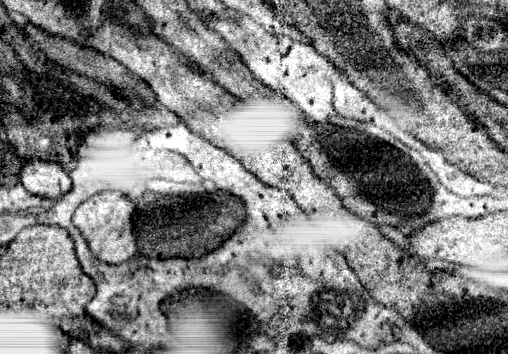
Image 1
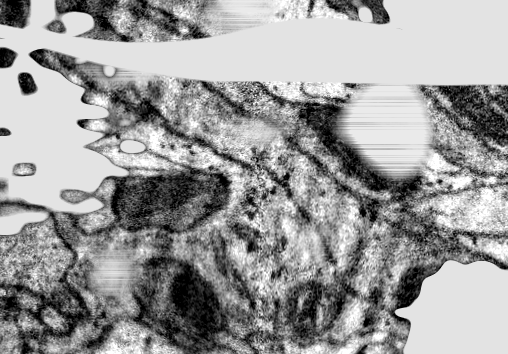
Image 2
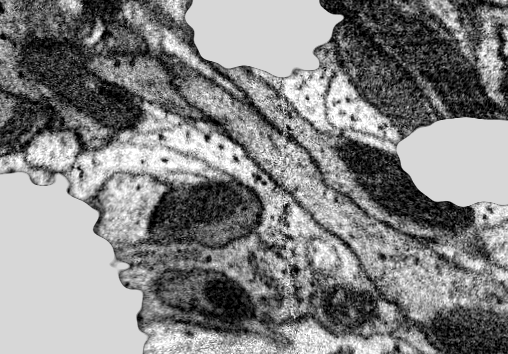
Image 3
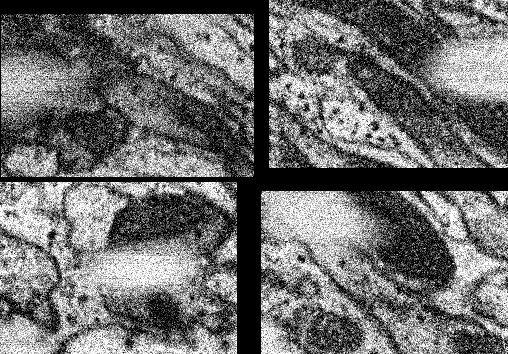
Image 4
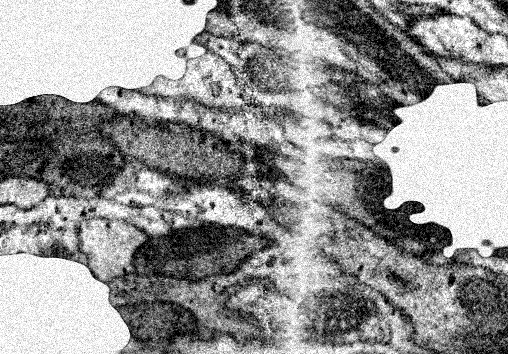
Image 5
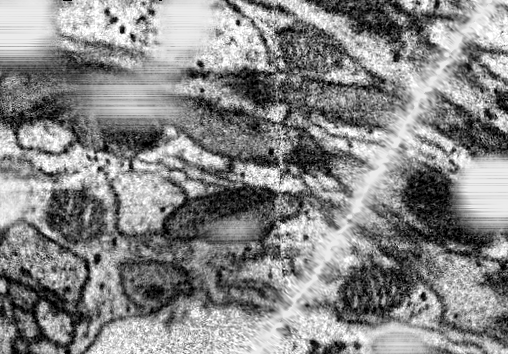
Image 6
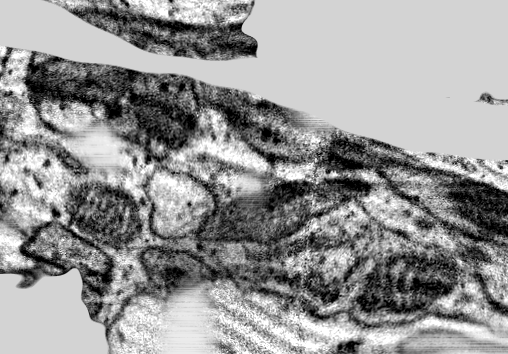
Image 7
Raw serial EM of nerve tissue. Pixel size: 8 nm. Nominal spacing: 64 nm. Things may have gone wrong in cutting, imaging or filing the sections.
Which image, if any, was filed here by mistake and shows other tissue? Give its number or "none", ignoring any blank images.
none

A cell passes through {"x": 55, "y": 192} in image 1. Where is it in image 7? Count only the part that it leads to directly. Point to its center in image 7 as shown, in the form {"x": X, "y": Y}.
{"x": 72, "y": 117}

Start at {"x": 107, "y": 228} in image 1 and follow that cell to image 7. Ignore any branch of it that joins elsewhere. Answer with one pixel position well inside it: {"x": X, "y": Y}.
{"x": 181, "y": 207}

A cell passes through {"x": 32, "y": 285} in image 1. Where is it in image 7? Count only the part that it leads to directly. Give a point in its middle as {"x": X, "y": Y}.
{"x": 56, "y": 246}

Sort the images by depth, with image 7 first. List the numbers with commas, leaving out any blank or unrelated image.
7, 6, 5, 4, 3, 2, 1

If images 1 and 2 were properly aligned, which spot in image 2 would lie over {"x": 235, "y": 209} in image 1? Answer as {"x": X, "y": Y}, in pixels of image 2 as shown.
{"x": 209, "y": 188}

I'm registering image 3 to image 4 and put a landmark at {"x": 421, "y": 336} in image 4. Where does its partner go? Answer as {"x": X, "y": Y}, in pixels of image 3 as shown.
{"x": 446, "y": 296}

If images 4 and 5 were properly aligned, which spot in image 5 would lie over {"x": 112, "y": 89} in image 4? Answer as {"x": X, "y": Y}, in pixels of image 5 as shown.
{"x": 93, "y": 127}

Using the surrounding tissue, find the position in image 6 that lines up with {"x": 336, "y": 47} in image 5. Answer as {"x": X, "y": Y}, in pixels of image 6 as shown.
{"x": 365, "y": 48}

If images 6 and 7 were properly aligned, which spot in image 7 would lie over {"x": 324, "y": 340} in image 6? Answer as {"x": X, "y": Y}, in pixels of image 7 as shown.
{"x": 332, "y": 349}

